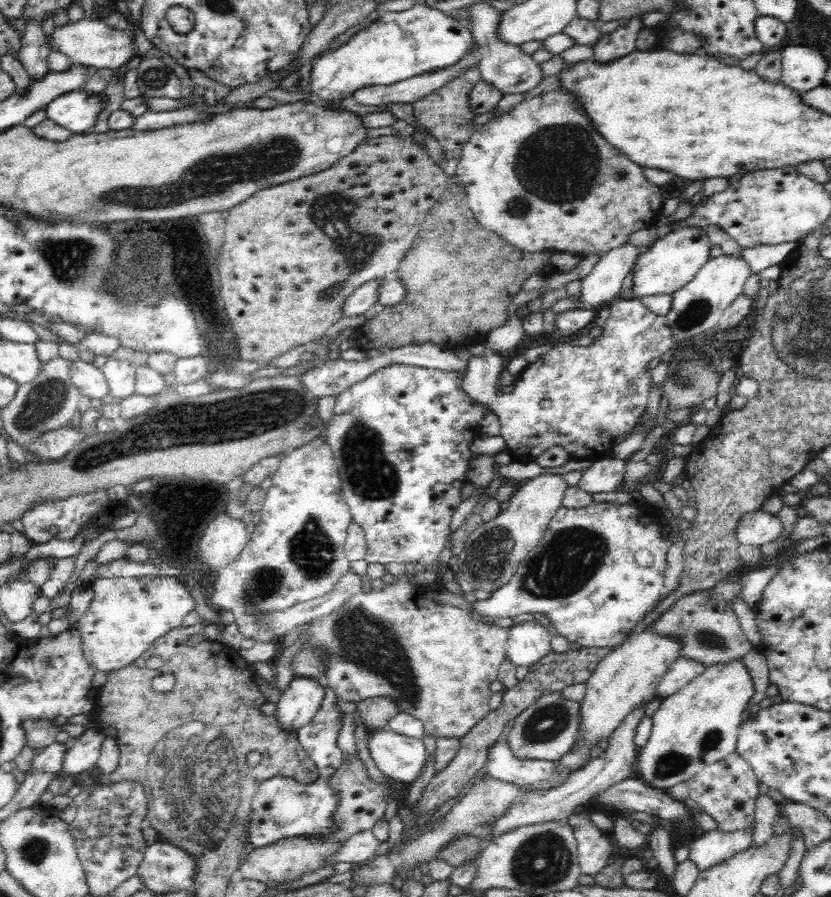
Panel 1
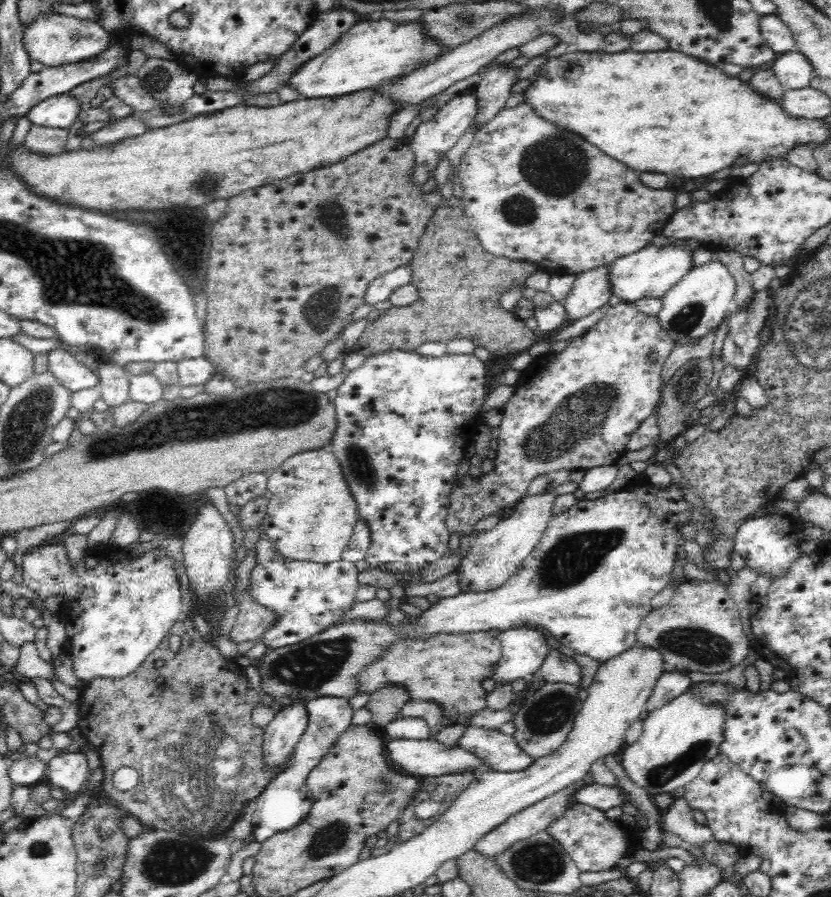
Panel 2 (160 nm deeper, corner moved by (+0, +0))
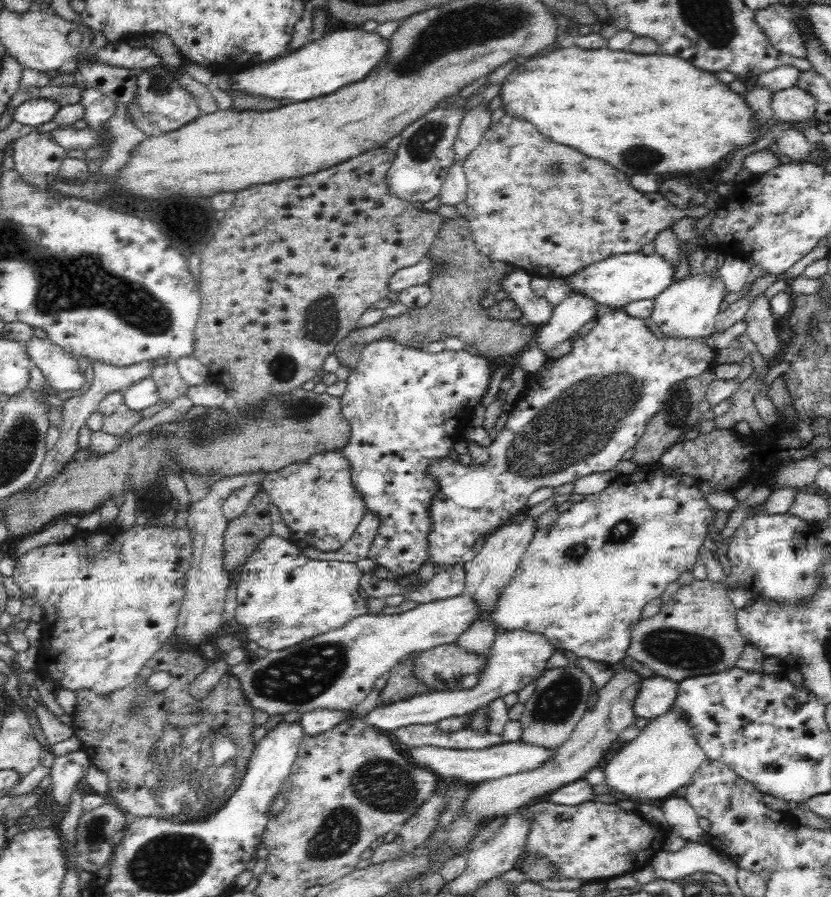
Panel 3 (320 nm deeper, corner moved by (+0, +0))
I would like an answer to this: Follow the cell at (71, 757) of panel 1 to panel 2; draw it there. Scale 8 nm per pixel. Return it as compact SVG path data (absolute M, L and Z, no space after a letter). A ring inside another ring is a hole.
M71 749L55 755L45 771L50 784L67 793L76 793L86 786L90 775L86 756L79 750Z

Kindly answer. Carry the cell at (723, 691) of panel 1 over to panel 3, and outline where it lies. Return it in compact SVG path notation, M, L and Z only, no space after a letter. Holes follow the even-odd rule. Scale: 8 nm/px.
M668 711L656 720L650 721L641 730L638 738L624 746L604 766L604 782L614 793L633 799L668 799L673 797L680 786L684 786L692 774L706 760L706 755L694 740L688 720L676 711Z

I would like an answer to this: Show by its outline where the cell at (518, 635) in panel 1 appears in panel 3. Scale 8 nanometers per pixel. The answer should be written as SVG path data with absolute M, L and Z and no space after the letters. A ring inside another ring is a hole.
M511 630L496 635L491 655L485 669L478 676L479 682L469 690L436 691L414 696L387 706L378 705L366 713L363 722L378 732L390 733L409 725L438 725L444 718L465 718L472 710L487 706L490 702L510 694L517 694L547 670L547 663L556 648L544 636L535 632Z

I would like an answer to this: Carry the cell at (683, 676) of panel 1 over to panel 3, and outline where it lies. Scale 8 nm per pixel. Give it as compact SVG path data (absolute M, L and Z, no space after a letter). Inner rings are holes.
M661 676L641 678L639 692L632 706L635 717L650 722L672 710L677 698L678 686L678 683Z

